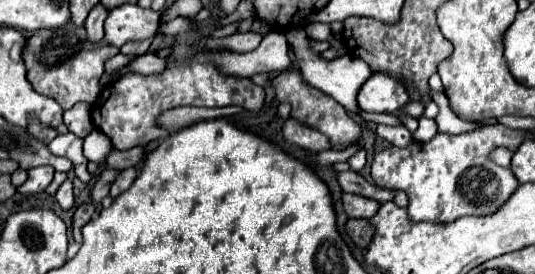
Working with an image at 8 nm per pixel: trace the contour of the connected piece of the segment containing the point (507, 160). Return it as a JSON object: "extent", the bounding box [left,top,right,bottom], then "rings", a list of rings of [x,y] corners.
{"extent":[491,147,511,167],"rings":[[[499,147],[499,149],[495,149],[493,153],[491,153],[491,159],[497,163],[497,165],[501,165],[501,167],[509,167],[511,165],[511,151],[509,149],[503,149],[503,147]]]}

